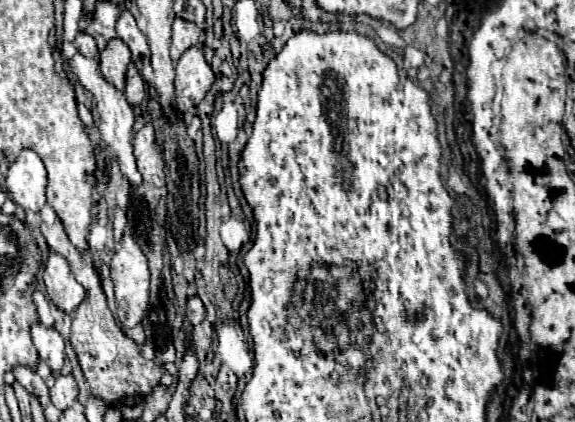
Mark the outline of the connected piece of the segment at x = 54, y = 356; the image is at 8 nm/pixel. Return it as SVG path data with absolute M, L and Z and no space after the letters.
M41 322L31 324L31 336L33 336L33 344L39 352L39 358L43 362L47 362L47 366L57 372L63 366L65 360L65 342L61 338L61 334L55 328L47 328Z

